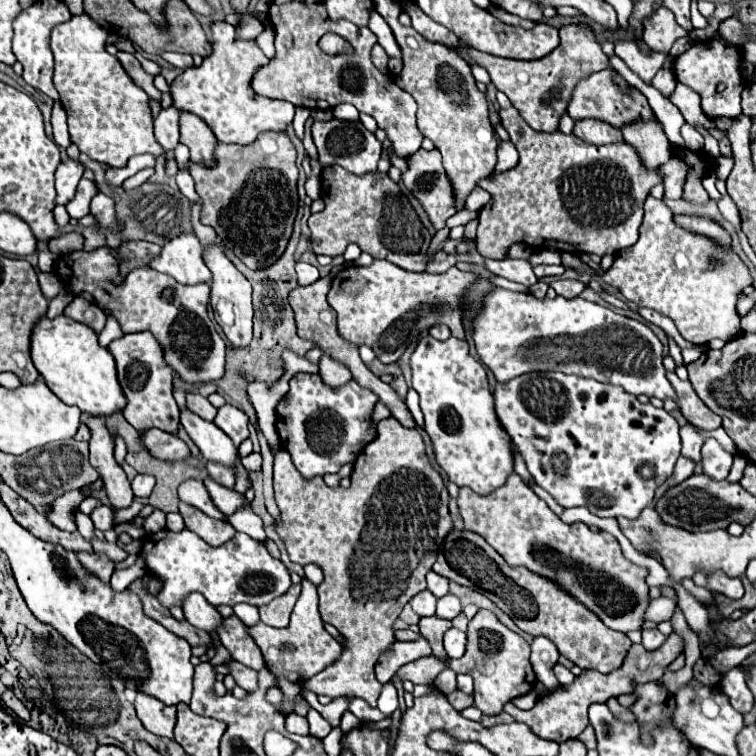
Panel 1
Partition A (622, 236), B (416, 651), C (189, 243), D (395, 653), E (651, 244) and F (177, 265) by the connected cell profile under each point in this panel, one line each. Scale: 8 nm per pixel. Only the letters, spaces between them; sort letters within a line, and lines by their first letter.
A
B D
C F
E

